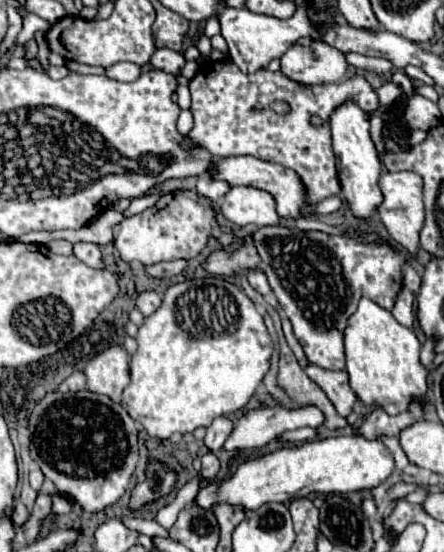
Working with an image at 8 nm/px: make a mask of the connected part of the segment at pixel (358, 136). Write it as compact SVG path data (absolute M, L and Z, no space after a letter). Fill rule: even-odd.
M348 100L332 112L330 130L332 130L332 150L340 160L338 178L340 178L342 194L346 196L346 200L356 216L368 218L376 210L376 206L382 202L382 192L378 188L380 158L378 158L378 150L370 138L370 118L360 106L356 106L356 102Z

